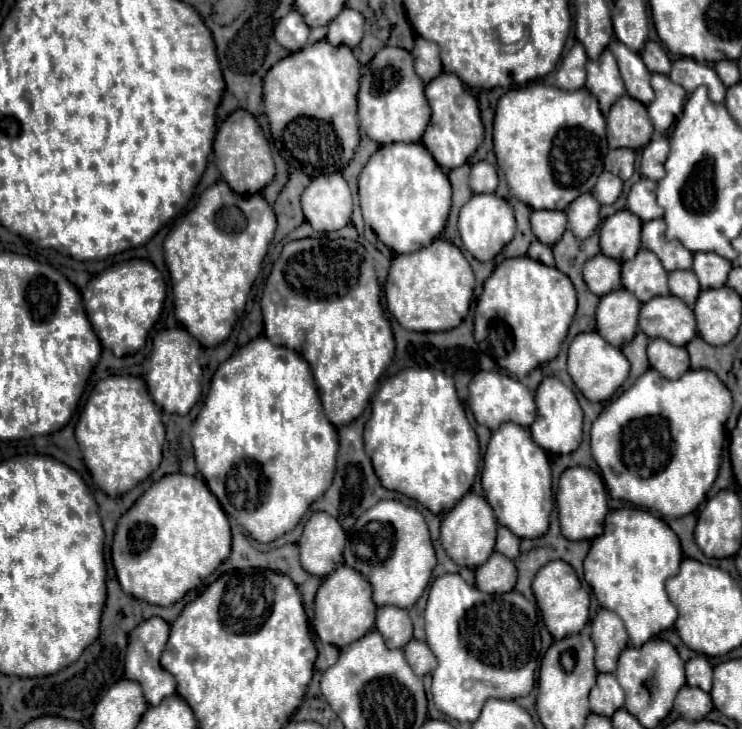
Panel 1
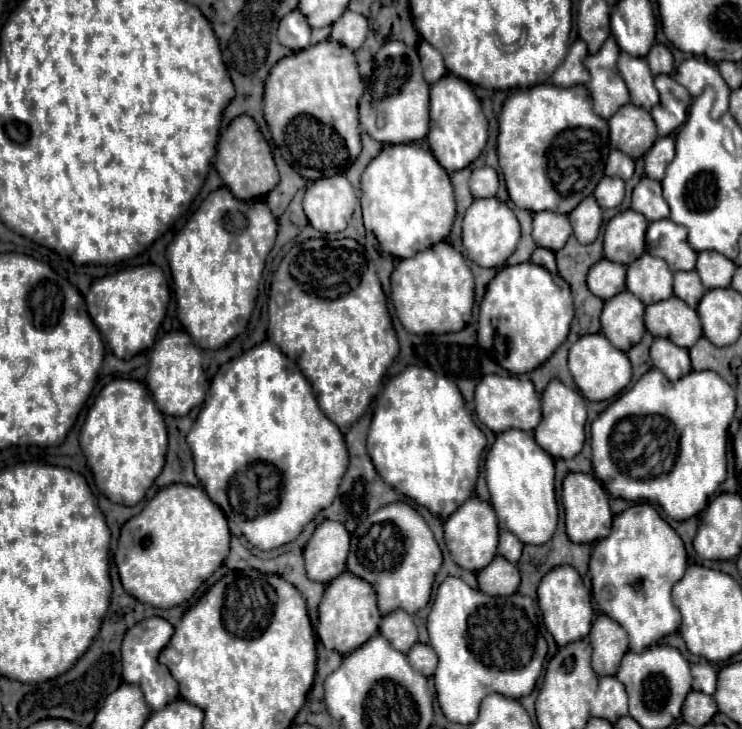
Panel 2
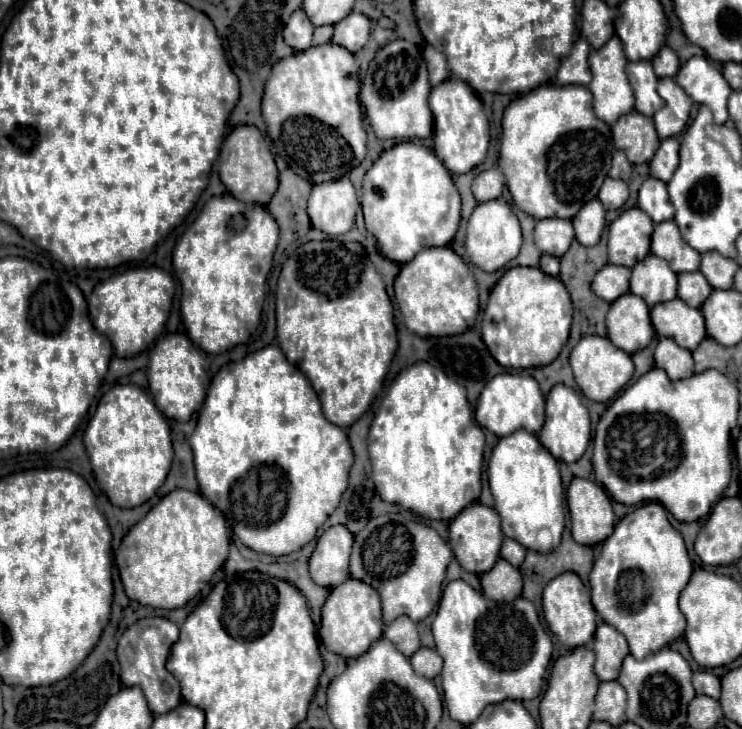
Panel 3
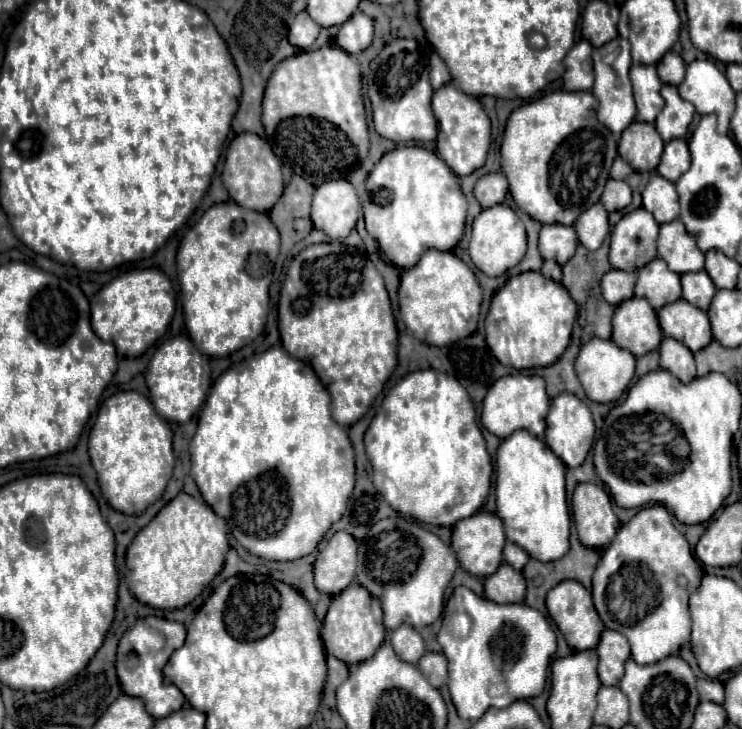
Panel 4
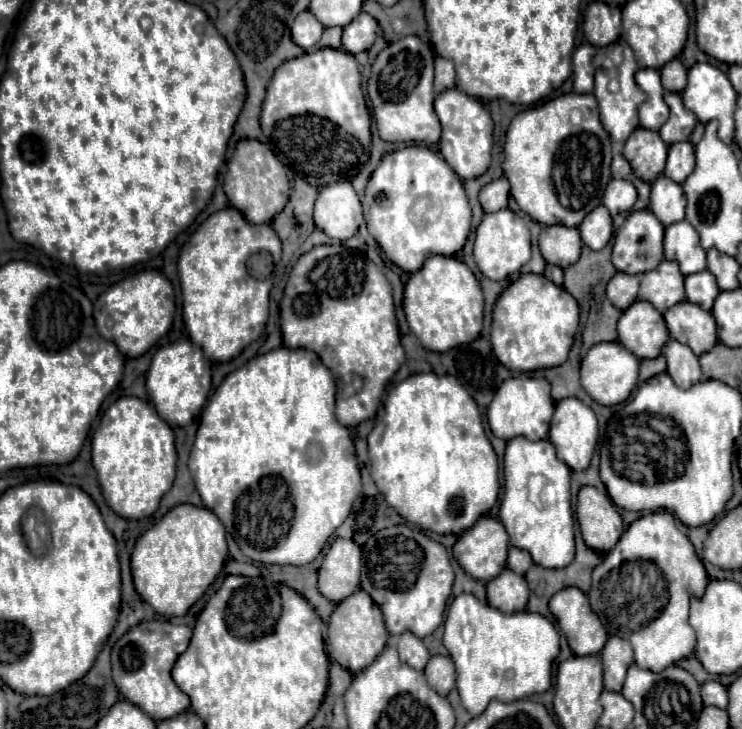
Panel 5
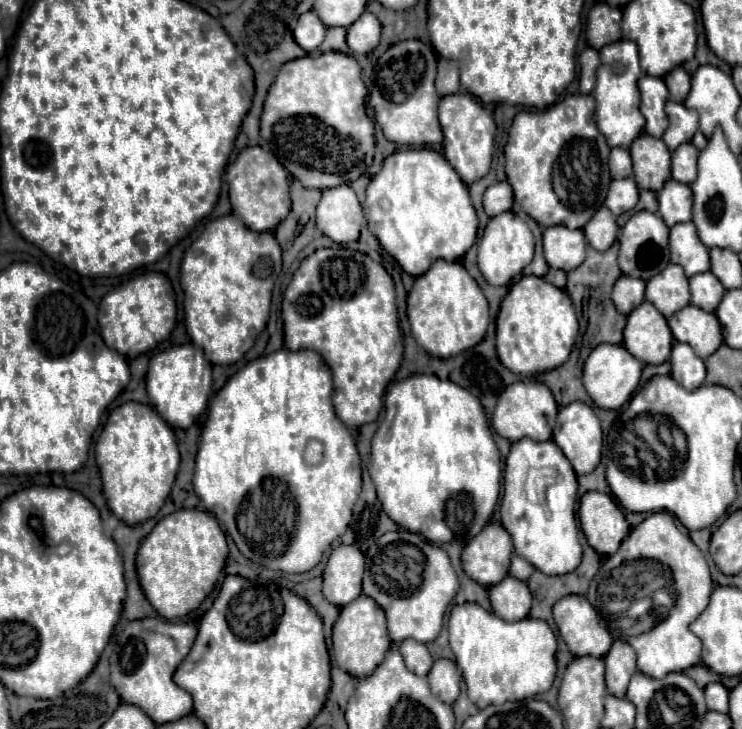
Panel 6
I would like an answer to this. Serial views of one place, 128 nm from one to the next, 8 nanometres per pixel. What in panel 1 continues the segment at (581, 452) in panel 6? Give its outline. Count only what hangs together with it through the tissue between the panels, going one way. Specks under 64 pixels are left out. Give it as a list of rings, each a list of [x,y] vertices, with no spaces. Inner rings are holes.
[[[546,376],[536,390],[536,406],[538,406],[538,416],[530,428],[536,444],[550,454],[574,452],[582,440],[582,418],[584,418],[574,392],[566,388],[558,378]]]

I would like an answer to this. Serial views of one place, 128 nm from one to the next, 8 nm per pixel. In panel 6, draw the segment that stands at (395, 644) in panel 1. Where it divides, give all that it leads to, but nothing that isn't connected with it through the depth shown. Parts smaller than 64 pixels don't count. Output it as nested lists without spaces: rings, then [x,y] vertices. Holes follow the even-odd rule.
[[[404,640],[400,646],[398,646],[400,654],[404,656],[404,664],[408,670],[416,672],[418,676],[428,676],[434,660],[428,652],[428,648],[416,640]]]

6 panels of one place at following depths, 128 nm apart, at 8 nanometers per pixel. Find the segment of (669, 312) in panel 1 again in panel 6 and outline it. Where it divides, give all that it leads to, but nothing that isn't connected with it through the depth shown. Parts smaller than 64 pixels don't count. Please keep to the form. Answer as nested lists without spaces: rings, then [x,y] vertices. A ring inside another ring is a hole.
[[[692,304],[684,306],[680,312],[668,318],[668,326],[678,342],[686,342],[700,358],[708,358],[714,354],[722,340],[722,328],[716,314],[704,312]]]

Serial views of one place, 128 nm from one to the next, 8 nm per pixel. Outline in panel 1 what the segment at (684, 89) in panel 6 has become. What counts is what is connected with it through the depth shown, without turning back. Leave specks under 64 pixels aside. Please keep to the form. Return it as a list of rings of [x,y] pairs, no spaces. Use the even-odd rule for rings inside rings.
[[[648,42],[644,46],[644,50],[640,52],[646,68],[650,72],[660,72],[660,74],[668,74],[670,72],[670,58],[666,54],[666,50],[662,48],[660,42]]]

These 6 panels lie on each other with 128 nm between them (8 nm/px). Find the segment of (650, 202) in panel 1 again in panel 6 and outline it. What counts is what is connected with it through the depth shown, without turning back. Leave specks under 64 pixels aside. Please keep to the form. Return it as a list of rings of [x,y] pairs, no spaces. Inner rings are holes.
[[[668,180],[668,184],[664,184],[656,196],[660,204],[660,216],[668,226],[692,220],[692,190],[688,184]]]

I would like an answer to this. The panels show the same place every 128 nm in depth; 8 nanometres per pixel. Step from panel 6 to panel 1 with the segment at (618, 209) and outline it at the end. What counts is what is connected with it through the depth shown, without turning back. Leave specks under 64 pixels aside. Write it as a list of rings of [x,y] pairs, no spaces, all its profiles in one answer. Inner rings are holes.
[[[602,172],[592,194],[600,204],[614,204],[622,194],[622,180],[618,176],[612,176],[610,172]]]

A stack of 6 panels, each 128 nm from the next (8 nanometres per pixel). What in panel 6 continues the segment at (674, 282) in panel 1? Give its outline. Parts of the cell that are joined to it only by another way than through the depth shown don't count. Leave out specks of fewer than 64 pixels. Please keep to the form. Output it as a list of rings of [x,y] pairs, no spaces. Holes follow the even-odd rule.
[[[712,272],[692,276],[690,288],[692,288],[692,304],[696,304],[706,312],[714,312],[726,292],[726,288],[720,284],[720,280]]]

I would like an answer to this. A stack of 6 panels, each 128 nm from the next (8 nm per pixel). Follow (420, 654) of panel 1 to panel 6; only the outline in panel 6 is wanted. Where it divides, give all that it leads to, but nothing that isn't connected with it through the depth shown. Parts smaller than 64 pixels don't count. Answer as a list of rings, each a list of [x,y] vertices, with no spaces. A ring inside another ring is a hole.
[[[436,660],[428,674],[432,694],[442,702],[452,704],[460,696],[460,672],[452,660]]]

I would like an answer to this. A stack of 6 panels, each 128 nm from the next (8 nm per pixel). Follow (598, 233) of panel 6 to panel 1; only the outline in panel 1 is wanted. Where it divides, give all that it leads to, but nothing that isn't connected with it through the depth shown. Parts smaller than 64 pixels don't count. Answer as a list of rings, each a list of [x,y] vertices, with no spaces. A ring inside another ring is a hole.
[[[584,194],[578,196],[568,208],[566,208],[566,216],[568,216],[568,228],[574,232],[576,238],[586,240],[588,236],[594,234],[594,230],[600,224],[600,204],[596,202],[596,198],[592,194]]]

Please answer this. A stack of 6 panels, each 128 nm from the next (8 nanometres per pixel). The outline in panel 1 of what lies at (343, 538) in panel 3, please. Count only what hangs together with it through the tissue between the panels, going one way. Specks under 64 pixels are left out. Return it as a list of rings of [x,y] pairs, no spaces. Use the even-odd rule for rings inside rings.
[[[326,512],[312,514],[298,542],[304,570],[312,576],[328,576],[340,564],[344,564],[344,544],[346,534],[336,518],[328,516]]]

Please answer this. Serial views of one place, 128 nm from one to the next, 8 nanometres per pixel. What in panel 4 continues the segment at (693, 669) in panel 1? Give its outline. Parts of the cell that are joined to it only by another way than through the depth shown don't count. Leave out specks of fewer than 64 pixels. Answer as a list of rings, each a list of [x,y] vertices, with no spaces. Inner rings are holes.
[[[700,678],[698,680],[698,692],[700,692],[700,700],[710,700],[716,704],[724,702],[724,686],[718,680]]]

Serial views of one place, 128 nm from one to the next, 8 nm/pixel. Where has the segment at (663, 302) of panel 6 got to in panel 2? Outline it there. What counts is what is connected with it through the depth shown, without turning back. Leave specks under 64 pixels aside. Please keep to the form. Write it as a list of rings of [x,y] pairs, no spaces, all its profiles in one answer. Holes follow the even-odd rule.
[[[644,252],[628,266],[626,286],[648,306],[672,296],[672,272],[664,260]]]

